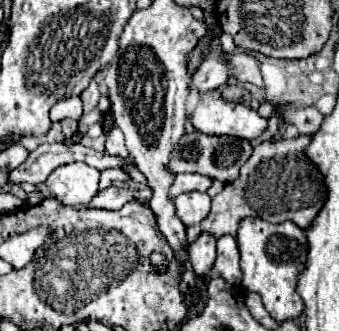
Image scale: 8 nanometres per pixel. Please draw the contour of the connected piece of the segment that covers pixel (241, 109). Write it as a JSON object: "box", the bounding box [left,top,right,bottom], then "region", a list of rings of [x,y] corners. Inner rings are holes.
{"box":[190,91,266,141],"region":[[[216,91],[200,93],[198,107],[190,115],[190,121],[194,129],[206,135],[232,135],[248,141],[266,129],[266,119],[254,109],[242,103],[228,103]]]}

